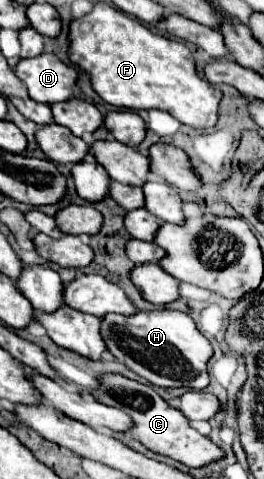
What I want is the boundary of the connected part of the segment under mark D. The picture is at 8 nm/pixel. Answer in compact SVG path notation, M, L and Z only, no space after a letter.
M48 52L40 54L38 58L20 60L16 76L28 86L30 98L42 104L70 100L78 82L76 68L66 66L56 54Z

